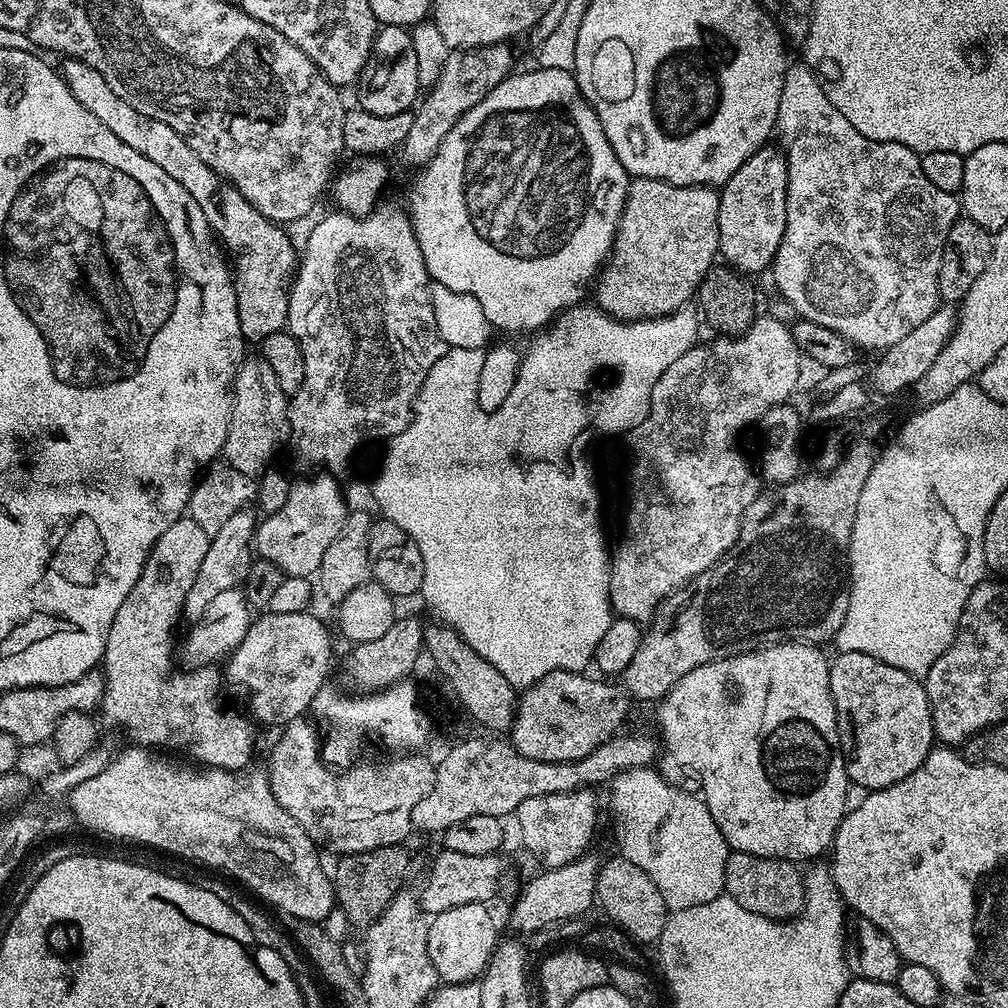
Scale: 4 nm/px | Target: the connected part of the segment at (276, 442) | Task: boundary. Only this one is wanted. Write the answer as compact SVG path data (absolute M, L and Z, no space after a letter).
M245 358L236 372L236 381L232 384L232 417L228 427L228 437L224 443L223 459L234 470L242 470L242 474L256 478L265 468L273 463L276 451L287 445L290 440L288 430L288 402L289 397L285 396L282 386L278 386L278 377L274 370L262 358Z

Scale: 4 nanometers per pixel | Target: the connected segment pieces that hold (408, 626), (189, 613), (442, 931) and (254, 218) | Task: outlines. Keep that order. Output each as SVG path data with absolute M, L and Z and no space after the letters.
M416 616L398 618L379 638L374 642L362 642L351 645L348 657L344 660L344 669L340 672L340 680L345 684L347 691L352 694L367 694L380 692L383 688L389 688L395 684L407 681L412 672L412 667L422 657L424 647L425 621L420 621Z
M246 507L238 510L238 514L233 514L222 526L222 530L218 530L218 534L210 537L206 558L202 558L202 566L198 566L198 574L194 578L194 586L190 586L190 594L186 594L182 614L186 620L189 619L189 623L193 624L199 621L208 605L218 594L243 585L254 559L257 523L257 513L251 507Z
M488 904L454 906L454 910L435 913L428 925L430 962L444 984L470 984L483 977L485 968L496 951L496 920Z
M245 197L238 198L238 210L226 210L224 214L232 216L226 216L228 220L224 224L214 218L210 222L218 226L217 237L226 236L223 247L234 269L238 326L245 341L259 342L281 331L288 323L288 293L298 267L298 248L281 225L267 220Z

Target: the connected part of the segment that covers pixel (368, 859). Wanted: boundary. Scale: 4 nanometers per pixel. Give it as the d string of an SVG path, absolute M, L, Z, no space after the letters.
M395 844L378 850L359 852L353 856L340 856L334 871L336 903L339 911L346 914L349 925L366 930L386 910L386 906L405 887L408 867L412 860L408 857L407 847Z

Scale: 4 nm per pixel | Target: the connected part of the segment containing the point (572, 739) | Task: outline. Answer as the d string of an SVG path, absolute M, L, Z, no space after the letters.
M554 670L519 693L516 701L516 716L512 719L510 729L510 743L516 747L518 754L526 758L534 758L538 762L574 762L598 750L598 746L611 740L623 729L620 727L628 716L628 704L630 705L628 693L619 683L588 675L584 672Z

